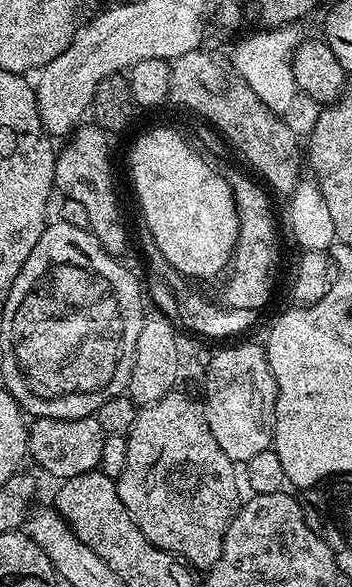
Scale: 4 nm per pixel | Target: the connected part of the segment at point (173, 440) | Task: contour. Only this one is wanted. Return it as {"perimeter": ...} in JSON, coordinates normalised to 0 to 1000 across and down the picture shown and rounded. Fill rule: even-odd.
{"perimeter":[[[506,663],[489,664],[455,676],[455,683],[395,698],[369,739],[358,743],[358,790],[330,811],[335,845],[341,853],[352,853],[352,867],[364,867],[375,888],[398,894],[398,908],[409,908],[432,928],[480,939],[543,968],[591,969],[614,963],[636,908],[665,886],[670,850],[682,843],[682,816],[665,811],[670,792],[648,772],[614,758],[614,744],[602,744],[582,685],[563,681],[560,687],[545,675],[514,673],[511,668]]]}

